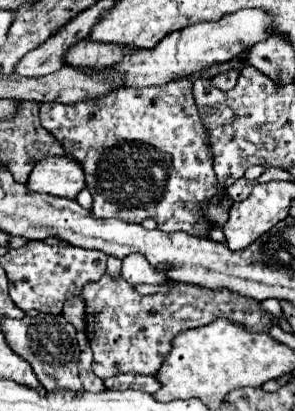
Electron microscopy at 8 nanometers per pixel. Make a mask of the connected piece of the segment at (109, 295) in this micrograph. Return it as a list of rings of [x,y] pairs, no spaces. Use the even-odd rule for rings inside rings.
[[[103,275],[99,283],[87,283],[81,297],[87,307],[87,337],[95,355],[93,373],[101,379],[117,373],[155,375],[163,357],[169,353],[175,335],[207,325],[219,317],[225,317],[253,333],[267,333],[271,325],[279,323],[277,317],[265,312],[261,303],[254,299],[183,283],[169,283],[169,293],[165,295],[155,293],[141,297],[125,279],[113,281],[109,275]]]

